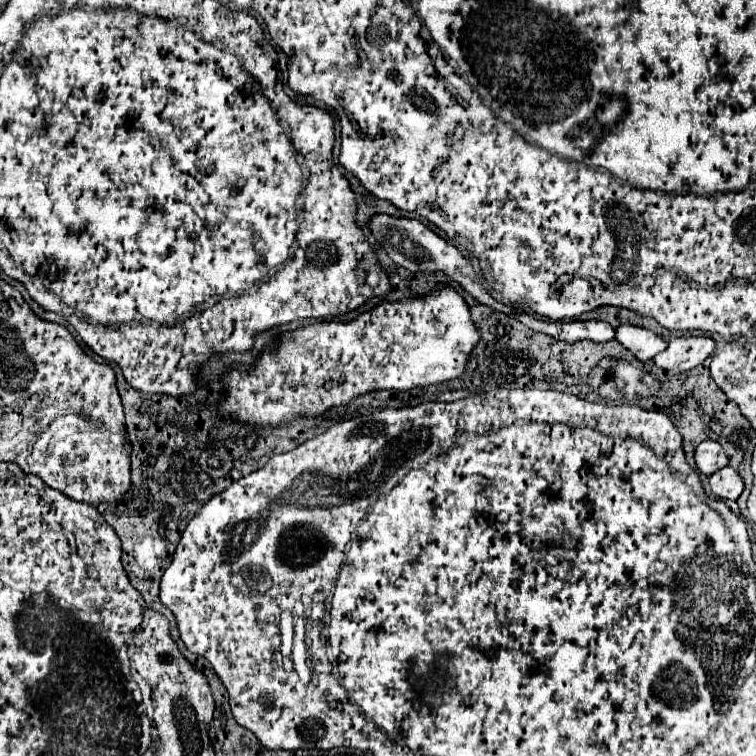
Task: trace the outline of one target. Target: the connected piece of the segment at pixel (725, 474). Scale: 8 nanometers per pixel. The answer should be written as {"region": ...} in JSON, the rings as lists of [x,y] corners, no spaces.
{"region":[[[731,465],[715,471],[709,477],[709,485],[711,485],[711,493],[717,495],[719,499],[735,501],[743,491],[743,479],[739,477],[739,473]]]}

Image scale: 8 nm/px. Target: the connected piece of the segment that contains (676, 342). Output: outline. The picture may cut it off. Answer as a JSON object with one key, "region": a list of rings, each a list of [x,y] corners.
{"region":[[[675,337],[653,361],[661,369],[689,371],[703,363],[713,353],[713,349],[715,341],[711,337]]]}

